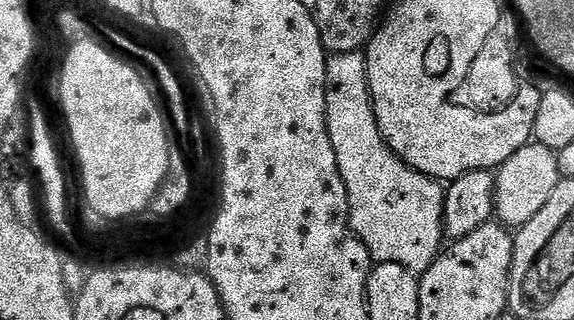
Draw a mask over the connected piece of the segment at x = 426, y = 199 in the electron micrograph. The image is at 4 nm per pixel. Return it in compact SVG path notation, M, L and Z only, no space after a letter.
M335 53L326 63L326 122L336 163L350 196L350 225L374 263L400 263L415 275L425 273L443 252L443 186L409 169L386 146L370 104L366 54Z

